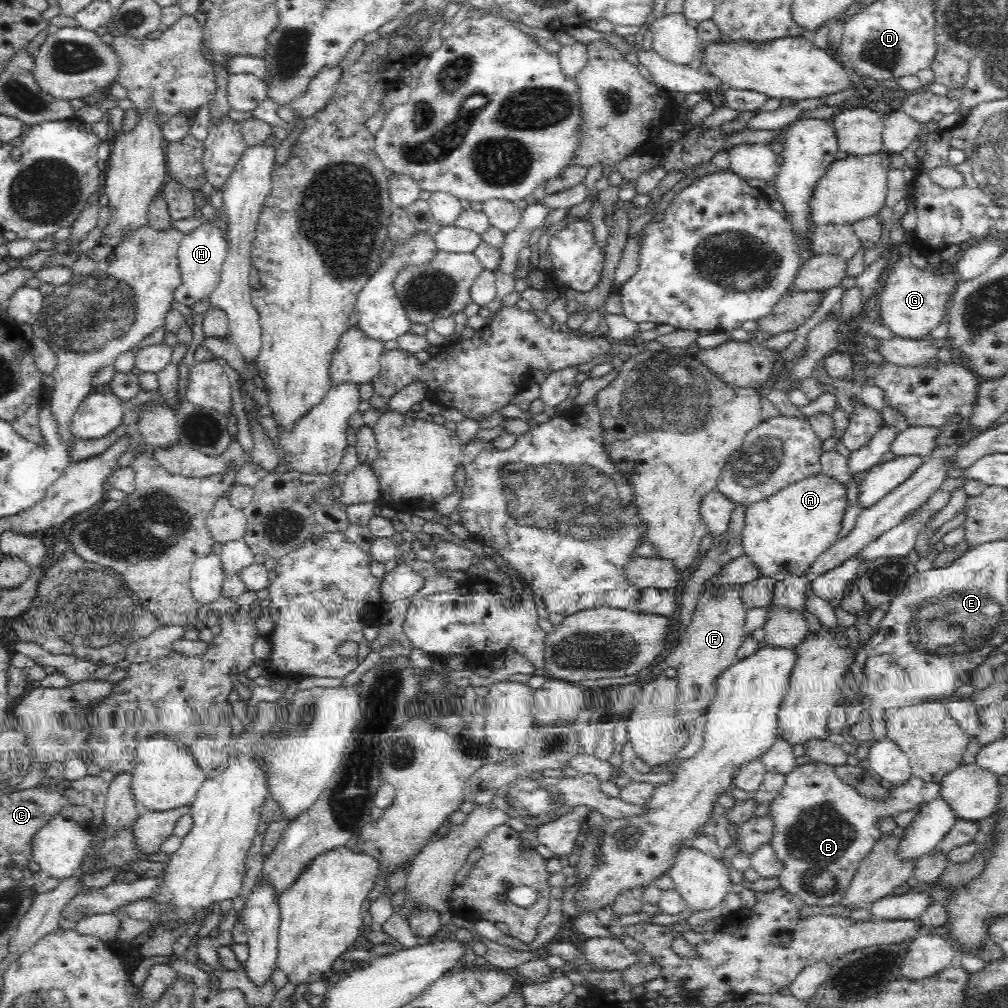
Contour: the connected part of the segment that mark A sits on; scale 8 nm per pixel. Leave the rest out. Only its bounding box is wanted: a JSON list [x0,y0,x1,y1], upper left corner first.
[742,471,848,581]

